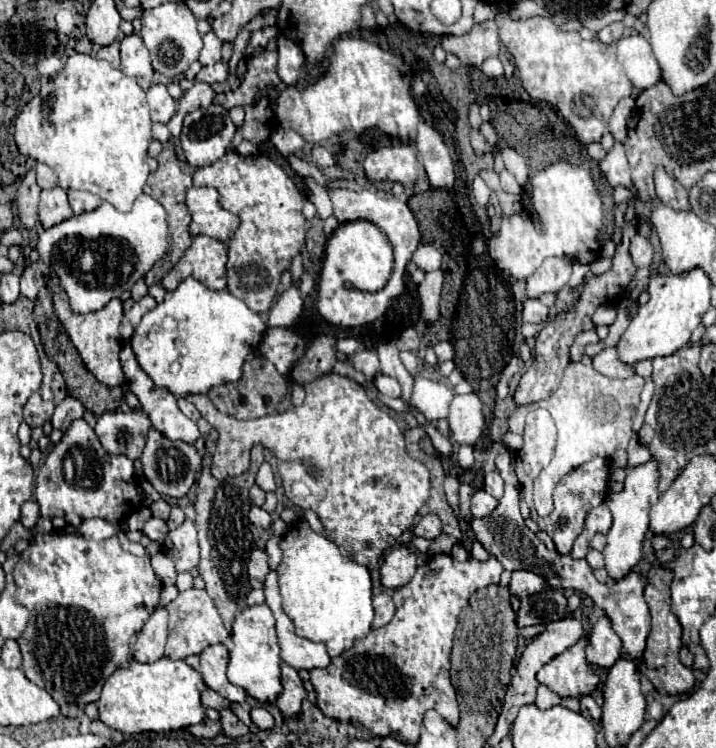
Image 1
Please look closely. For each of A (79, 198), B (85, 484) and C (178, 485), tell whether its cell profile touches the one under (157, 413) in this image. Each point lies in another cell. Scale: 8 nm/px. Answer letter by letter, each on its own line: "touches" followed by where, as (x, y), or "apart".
A: apart
B: apart
C: touches (170, 438)

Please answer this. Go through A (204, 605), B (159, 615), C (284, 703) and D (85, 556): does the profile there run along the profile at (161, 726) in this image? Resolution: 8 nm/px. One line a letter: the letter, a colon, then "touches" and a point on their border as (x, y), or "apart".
A: touches (173, 658)
B: touches (147, 662)
C: apart
D: touches (109, 676)

